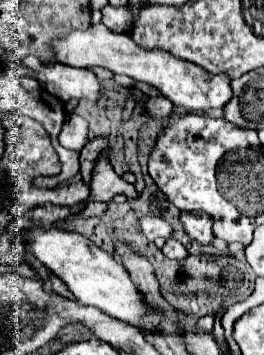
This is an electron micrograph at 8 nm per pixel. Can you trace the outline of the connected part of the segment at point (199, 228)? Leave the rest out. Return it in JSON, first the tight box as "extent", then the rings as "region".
{"extent":[180,211,214,245],"region":[[[192,211],[192,213],[182,213],[180,215],[182,223],[184,223],[184,231],[196,239],[202,245],[210,245],[214,239],[212,233],[212,219],[208,217],[208,213],[202,211]]]}

